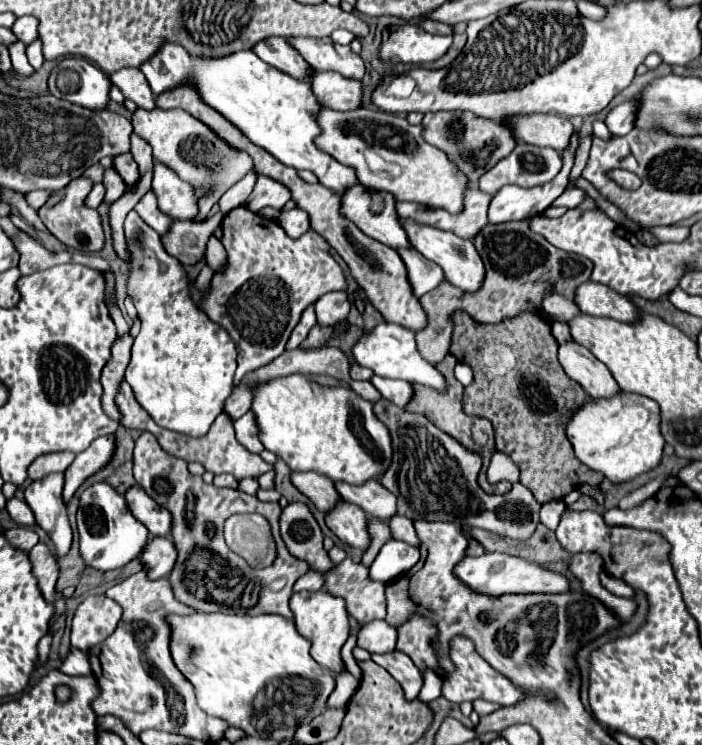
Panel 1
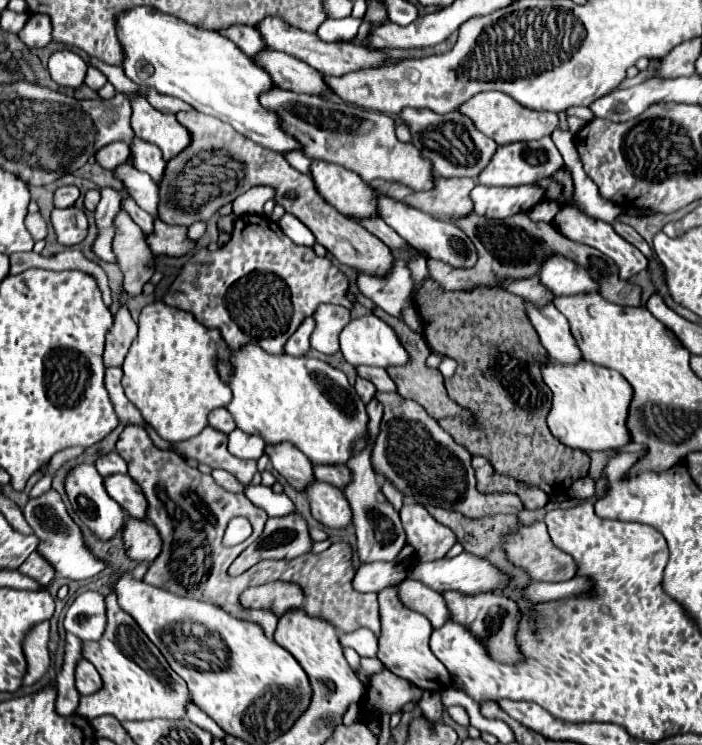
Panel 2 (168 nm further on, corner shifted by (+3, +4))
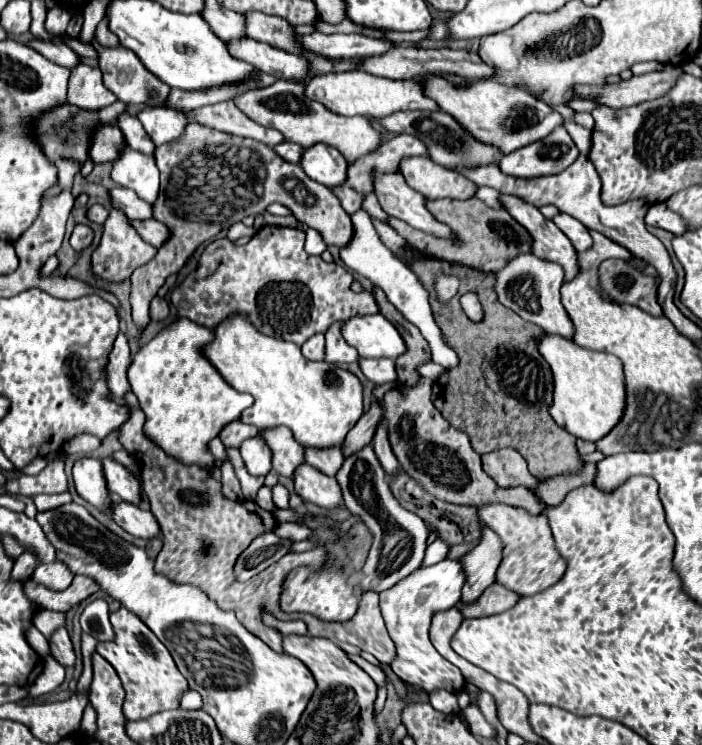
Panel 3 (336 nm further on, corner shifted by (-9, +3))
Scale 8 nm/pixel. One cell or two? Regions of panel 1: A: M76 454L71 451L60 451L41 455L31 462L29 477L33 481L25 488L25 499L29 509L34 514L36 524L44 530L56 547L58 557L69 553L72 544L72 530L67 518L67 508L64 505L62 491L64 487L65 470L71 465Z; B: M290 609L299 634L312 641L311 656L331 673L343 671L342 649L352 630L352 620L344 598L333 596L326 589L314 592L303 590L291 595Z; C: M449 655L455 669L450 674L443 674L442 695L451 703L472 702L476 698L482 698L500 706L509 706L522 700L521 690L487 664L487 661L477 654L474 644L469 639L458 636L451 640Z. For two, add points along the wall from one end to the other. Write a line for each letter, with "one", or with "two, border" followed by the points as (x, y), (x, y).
A: two, border (62, 473), (60, 471), (49, 472), (33, 482)
B: one
C: one

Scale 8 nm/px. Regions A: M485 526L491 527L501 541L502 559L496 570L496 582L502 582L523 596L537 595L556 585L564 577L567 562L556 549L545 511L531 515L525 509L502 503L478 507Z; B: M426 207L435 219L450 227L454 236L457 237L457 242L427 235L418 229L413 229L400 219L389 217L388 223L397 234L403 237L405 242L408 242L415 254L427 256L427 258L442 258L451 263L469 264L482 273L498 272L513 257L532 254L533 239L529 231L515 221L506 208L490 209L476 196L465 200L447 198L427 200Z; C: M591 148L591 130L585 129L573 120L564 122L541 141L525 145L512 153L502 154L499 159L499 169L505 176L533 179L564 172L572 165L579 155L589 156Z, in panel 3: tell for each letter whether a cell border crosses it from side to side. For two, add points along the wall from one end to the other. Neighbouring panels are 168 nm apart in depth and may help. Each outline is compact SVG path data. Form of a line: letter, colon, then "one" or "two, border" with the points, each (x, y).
A: one
B: one
C: two, border (562, 126), (565, 128), (579, 154)

